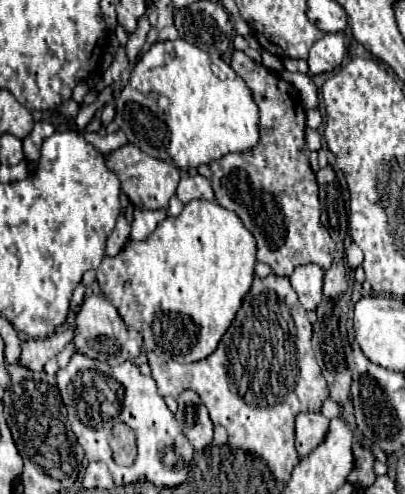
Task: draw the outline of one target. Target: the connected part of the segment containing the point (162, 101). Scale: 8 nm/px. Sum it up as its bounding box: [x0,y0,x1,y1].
[116,39,260,173]

